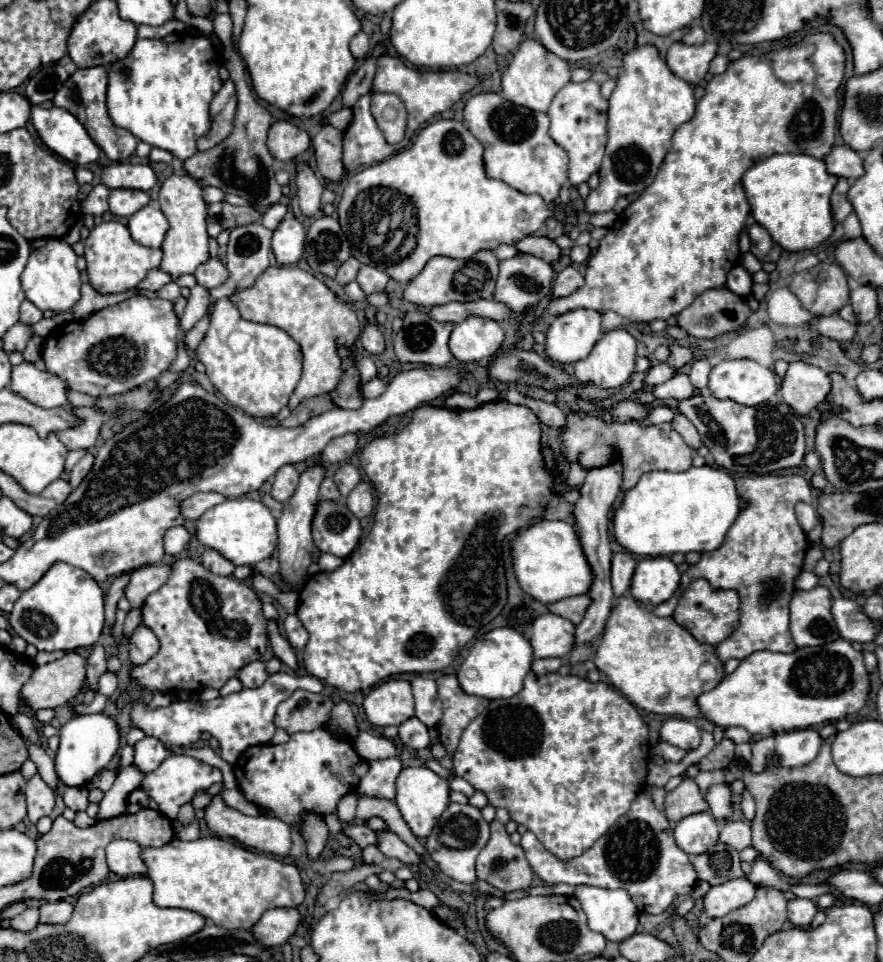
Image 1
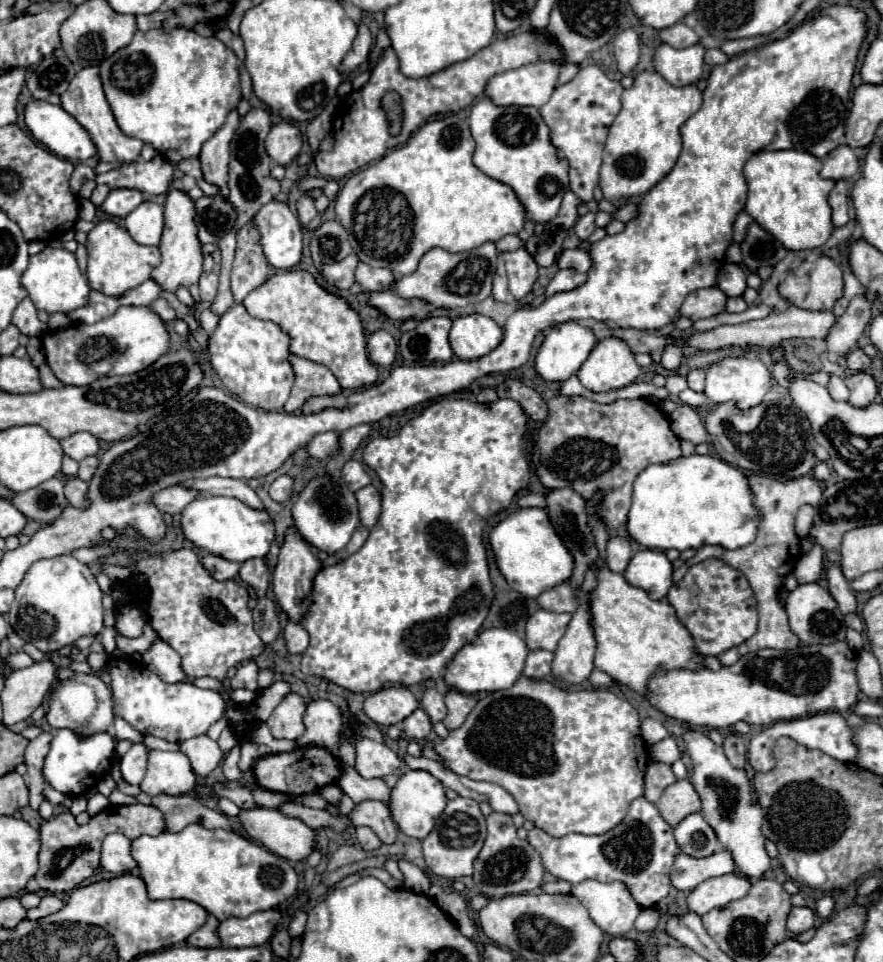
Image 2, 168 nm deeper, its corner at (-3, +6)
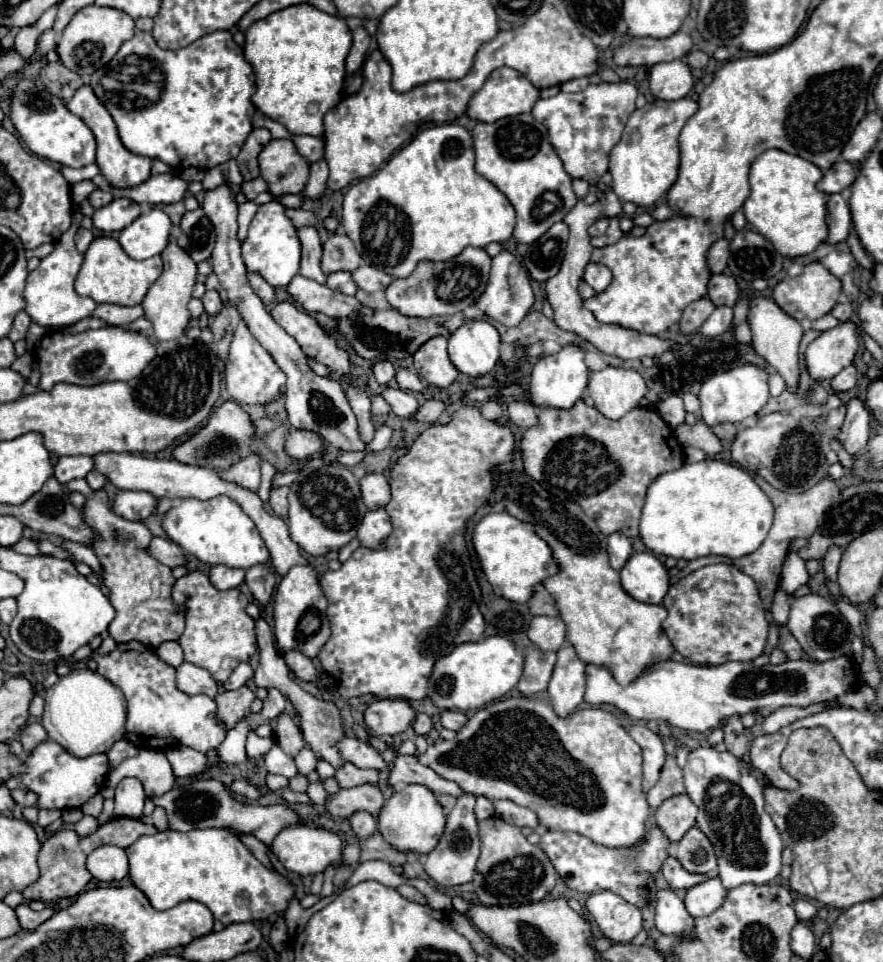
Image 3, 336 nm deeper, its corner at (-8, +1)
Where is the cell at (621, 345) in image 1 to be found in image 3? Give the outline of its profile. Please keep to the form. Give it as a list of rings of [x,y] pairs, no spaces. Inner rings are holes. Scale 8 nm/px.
[[[608,365],[602,371],[592,371],[588,381],[588,393],[594,399],[596,409],[608,419],[620,419],[630,409],[638,407],[638,401],[646,391],[642,375],[624,367]]]

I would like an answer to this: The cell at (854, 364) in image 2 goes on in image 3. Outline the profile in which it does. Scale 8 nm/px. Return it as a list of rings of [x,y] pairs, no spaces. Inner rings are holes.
[[[850,365],[850,367],[842,369],[842,371],[832,379],[832,389],[834,389],[834,391],[848,391],[848,389],[852,389],[852,387],[856,385],[856,381],[858,381],[858,371],[856,371],[854,365]]]

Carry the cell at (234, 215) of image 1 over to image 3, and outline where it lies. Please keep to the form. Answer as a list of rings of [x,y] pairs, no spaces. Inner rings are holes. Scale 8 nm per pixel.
[[[202,207],[188,211],[182,217],[180,229],[176,233],[176,241],[180,247],[184,247],[190,253],[190,257],[196,263],[210,259],[216,243],[216,235],[214,235],[214,225],[210,223],[210,219],[206,219]]]

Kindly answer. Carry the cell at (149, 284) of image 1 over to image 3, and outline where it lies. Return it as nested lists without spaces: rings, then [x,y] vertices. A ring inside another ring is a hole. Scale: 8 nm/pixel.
[[[100,303],[94,309],[94,317],[106,321],[108,325],[118,325],[118,327],[126,327],[132,321],[136,321],[138,317],[144,315],[142,305],[134,305],[134,307],[122,307],[122,305],[110,305],[110,303]]]

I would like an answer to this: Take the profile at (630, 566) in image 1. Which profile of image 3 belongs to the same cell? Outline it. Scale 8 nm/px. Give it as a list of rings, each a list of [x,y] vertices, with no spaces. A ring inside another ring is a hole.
[[[612,533],[608,537],[608,555],[610,555],[610,567],[620,571],[626,565],[626,559],[632,555],[630,539],[622,533]]]

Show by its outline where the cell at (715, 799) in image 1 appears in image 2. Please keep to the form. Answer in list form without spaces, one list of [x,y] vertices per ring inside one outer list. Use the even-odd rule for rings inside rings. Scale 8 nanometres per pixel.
[[[687,732],[685,734],[685,752],[693,762],[693,772],[689,774],[689,782],[697,790],[701,798],[701,814],[705,822],[713,828],[721,846],[731,852],[735,870],[747,878],[761,878],[769,866],[771,858],[765,850],[765,836],[761,832],[763,824],[763,810],[753,796],[753,786],[743,768],[735,768],[729,764],[721,746],[715,746],[707,736],[701,732]]]

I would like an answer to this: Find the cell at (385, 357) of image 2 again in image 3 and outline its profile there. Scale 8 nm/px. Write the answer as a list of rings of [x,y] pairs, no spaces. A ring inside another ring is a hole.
[[[388,359],[376,361],[376,363],[372,365],[372,371],[374,371],[376,381],[378,381],[382,387],[386,387],[388,381],[392,381],[394,375],[396,375],[396,369],[394,369],[394,365],[392,365]]]

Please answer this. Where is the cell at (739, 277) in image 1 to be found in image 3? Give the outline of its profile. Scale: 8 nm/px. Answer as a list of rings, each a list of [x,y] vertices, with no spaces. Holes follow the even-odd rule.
[[[712,275],[710,283],[708,283],[708,297],[716,303],[716,305],[734,305],[740,299],[740,285],[732,275]]]

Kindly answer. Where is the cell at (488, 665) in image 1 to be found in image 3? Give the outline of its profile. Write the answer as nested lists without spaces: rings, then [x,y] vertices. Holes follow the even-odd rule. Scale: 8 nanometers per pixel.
[[[494,635],[484,641],[456,645],[452,653],[440,657],[430,675],[428,695],[438,709],[480,709],[482,705],[508,695],[516,687],[518,675],[522,675],[522,653],[518,653],[510,639]]]

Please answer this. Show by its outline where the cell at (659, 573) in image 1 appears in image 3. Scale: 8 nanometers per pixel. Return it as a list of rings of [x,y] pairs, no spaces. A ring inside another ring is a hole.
[[[634,553],[620,575],[624,591],[642,603],[660,605],[670,589],[668,569],[652,553]]]

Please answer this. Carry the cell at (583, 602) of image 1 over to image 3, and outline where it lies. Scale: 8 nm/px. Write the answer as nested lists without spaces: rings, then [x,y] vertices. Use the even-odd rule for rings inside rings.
[[[538,585],[534,589],[534,595],[528,601],[528,605],[530,605],[530,613],[532,615],[548,615],[548,617],[558,615],[558,607],[556,607],[552,595],[546,591],[544,585]]]

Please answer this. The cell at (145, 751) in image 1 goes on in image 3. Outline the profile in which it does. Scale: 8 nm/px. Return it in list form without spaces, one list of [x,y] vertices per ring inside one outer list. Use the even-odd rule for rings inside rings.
[[[134,777],[122,779],[122,783],[116,787],[114,801],[116,801],[116,807],[114,807],[116,817],[138,819],[142,815],[142,807],[146,801],[142,783],[138,783],[138,779]]]

